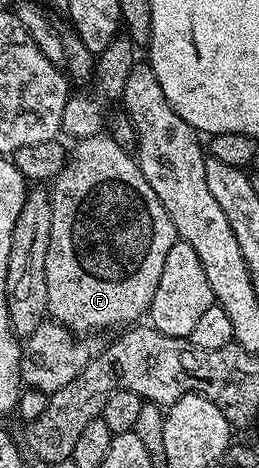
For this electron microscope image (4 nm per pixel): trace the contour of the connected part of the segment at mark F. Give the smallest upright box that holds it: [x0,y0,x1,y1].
[47,135,179,335]

